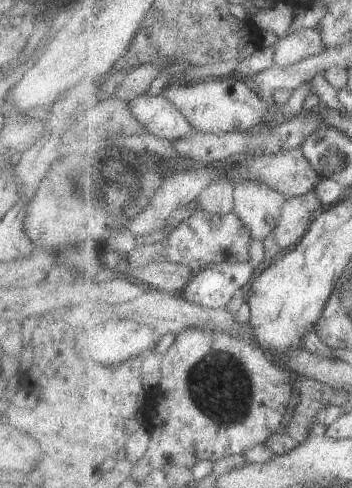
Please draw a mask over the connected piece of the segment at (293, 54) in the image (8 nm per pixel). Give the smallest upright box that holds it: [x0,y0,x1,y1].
[274,27,327,67]

